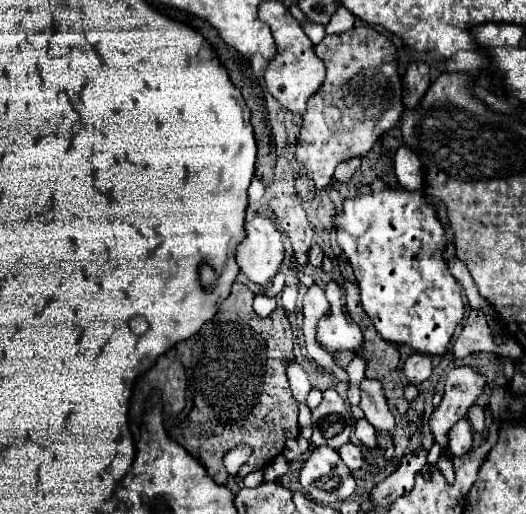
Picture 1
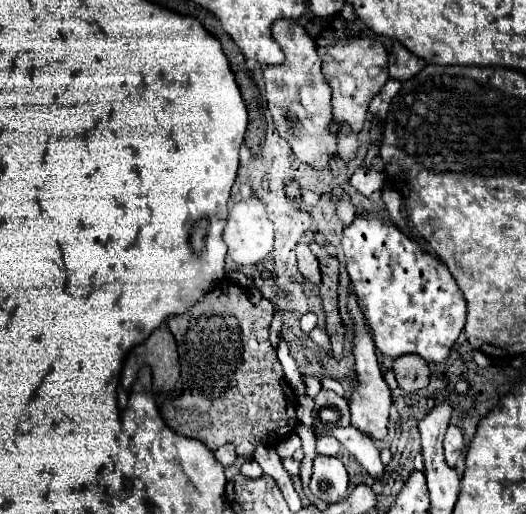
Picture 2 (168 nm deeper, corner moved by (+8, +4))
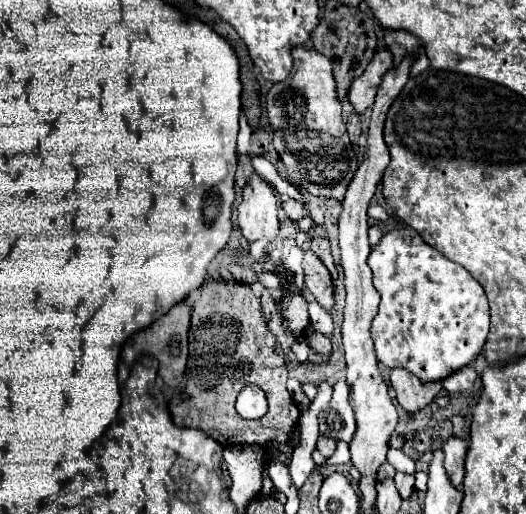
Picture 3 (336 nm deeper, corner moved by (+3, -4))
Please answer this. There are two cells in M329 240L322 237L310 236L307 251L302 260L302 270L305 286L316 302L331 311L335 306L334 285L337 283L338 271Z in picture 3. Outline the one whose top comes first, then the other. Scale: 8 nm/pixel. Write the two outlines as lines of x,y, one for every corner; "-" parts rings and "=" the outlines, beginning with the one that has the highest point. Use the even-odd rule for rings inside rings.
310,236
310,240
307,243
307,248
312,250
320,260
322,260
322,263
324,263
324,266
326,266
326,269
330,272
331,280
333,280
333,285
336,285
337,278
338,278
338,271
336,270
336,265
334,262
334,259
332,259
332,252
331,246
329,243
329,240
322,237
313,237
=
307,248
306,253
304,253
303,260
301,262
303,277
305,286
309,291
309,294
316,299
316,302
331,311
335,306
334,302
334,285
333,280
331,280
330,272
322,263
322,260

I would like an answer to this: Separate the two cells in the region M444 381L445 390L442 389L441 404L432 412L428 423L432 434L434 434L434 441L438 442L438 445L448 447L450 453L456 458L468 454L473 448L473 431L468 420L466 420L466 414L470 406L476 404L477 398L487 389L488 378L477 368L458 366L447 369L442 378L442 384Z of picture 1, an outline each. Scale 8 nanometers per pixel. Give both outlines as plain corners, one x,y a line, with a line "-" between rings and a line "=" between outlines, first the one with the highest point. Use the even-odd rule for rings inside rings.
458,366
447,369
445,376
442,378
442,384
444,381
445,390
442,389
443,398
441,404
432,412
428,423
432,434
434,434
434,441
438,442
438,445
447,447
449,430
459,420
466,419
466,414
470,406
476,404
477,398
487,389
488,378
485,373
481,373
477,368
472,368
472,366
=
466,419
459,420
449,430
447,447
455,458
468,454
473,448
472,434
472,427

